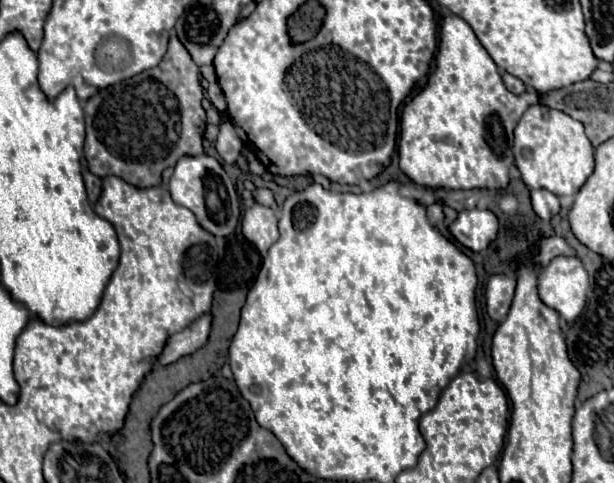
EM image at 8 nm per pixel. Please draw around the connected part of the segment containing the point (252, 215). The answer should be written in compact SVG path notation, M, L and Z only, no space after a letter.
M255 204L245 210L241 220L241 232L243 236L253 242L261 256L267 254L267 248L279 238L277 232L277 218L271 208L265 208L261 204Z

